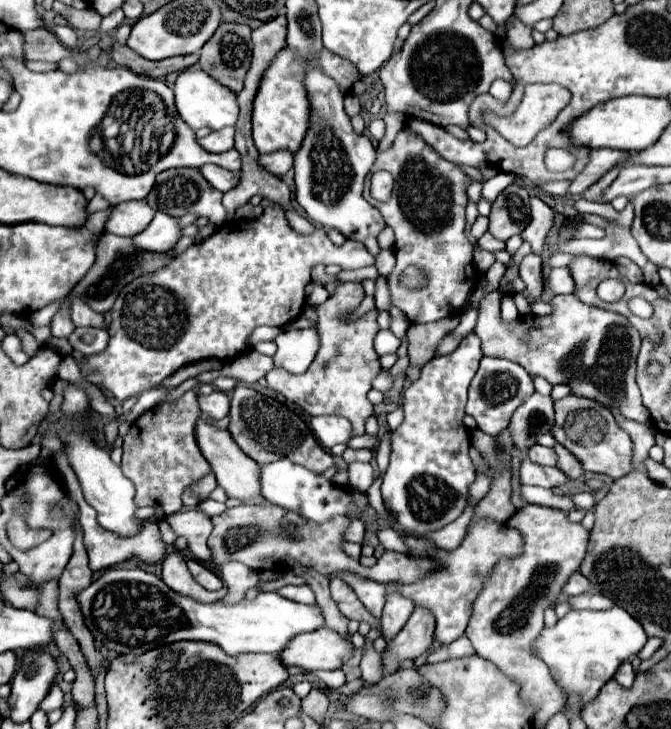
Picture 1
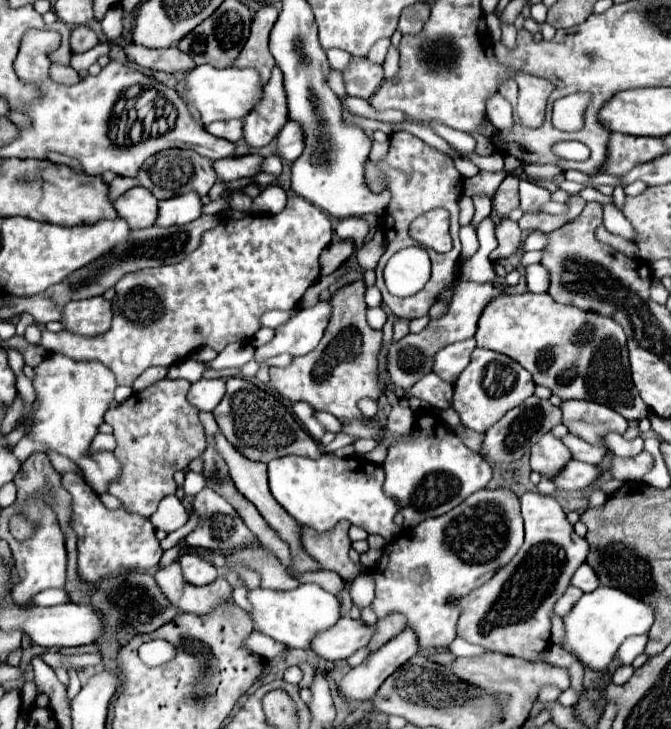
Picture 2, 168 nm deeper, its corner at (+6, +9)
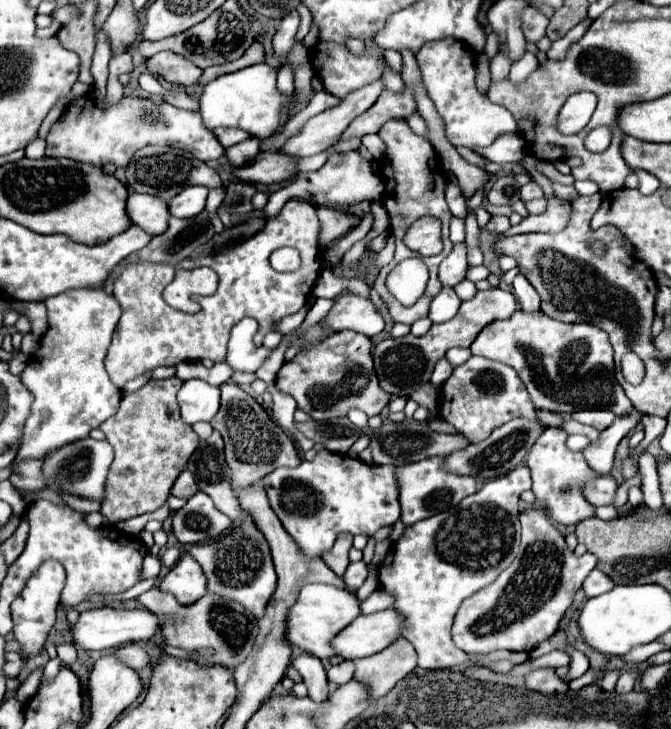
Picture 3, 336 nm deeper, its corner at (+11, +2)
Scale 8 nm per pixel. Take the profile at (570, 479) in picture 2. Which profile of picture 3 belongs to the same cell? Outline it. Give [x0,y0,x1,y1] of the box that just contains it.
[583,475,617,507]

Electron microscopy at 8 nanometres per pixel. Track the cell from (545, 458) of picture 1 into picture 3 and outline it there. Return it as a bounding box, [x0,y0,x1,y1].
[527,427,597,525]

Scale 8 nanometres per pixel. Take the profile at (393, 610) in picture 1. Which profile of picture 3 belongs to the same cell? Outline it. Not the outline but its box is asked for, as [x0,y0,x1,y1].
[353,637,417,699]

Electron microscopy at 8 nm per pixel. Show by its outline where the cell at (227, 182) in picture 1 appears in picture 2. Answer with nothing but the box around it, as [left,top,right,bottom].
[214,156,262,180]

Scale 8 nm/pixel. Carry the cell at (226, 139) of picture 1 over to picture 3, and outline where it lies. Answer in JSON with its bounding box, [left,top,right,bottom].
[213,127,249,149]

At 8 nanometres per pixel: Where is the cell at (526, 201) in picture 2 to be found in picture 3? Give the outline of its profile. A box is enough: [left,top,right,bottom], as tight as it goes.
[521,181,543,201]

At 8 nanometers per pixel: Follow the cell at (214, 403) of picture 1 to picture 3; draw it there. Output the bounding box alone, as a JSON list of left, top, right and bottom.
[177,379,219,425]

